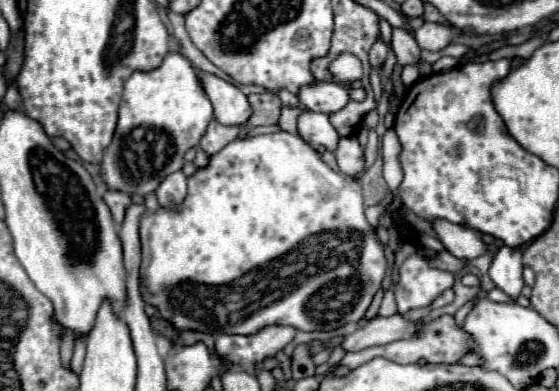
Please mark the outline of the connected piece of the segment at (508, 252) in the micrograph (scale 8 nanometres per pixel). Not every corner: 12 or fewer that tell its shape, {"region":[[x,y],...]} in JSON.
{"region":[[500,247],[490,279],[506,295],[518,297],[522,247]]}

